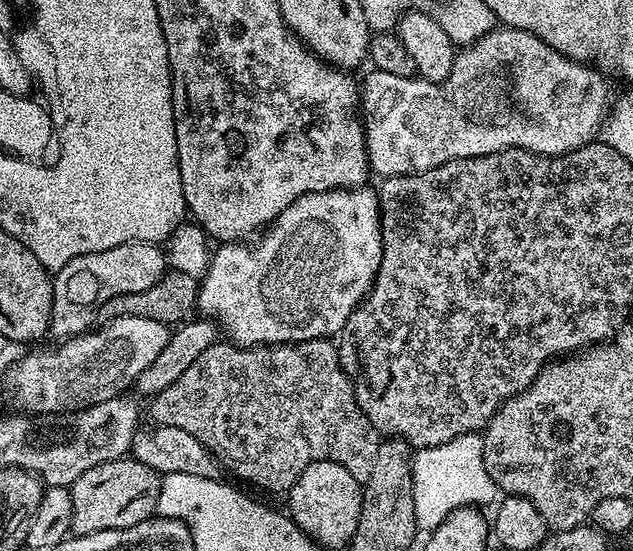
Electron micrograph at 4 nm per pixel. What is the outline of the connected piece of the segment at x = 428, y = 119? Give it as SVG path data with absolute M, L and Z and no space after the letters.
M495 26L492 31L484 34L473 44L465 45L455 55L454 65L448 78L438 84L431 80L421 79L417 75L396 78L396 74L384 74L377 70L370 70L370 73L364 78L361 77L360 80L360 115L362 128L366 131L366 153L370 159L370 171L375 177L378 175L378 178L410 176L414 172L423 172L424 170L432 170L436 166L444 166L444 162L483 156L484 154L496 154L505 148L523 148L541 156L563 156L591 143L599 135L602 121L605 120L606 113L609 112L612 103L609 82L611 83L599 69L587 66L577 60L569 60L564 54L552 50L552 46L548 46L548 42L536 38L536 34L505 26Z

